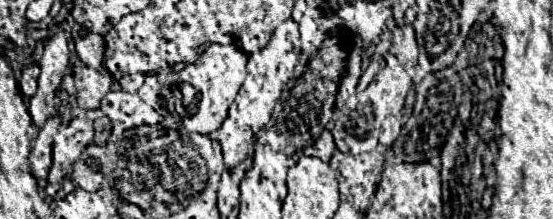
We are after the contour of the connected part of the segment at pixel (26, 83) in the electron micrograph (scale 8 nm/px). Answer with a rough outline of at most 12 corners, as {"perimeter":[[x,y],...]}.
{"perimeter":[[37,65],[21,75],[19,87],[27,97],[37,93]]}

